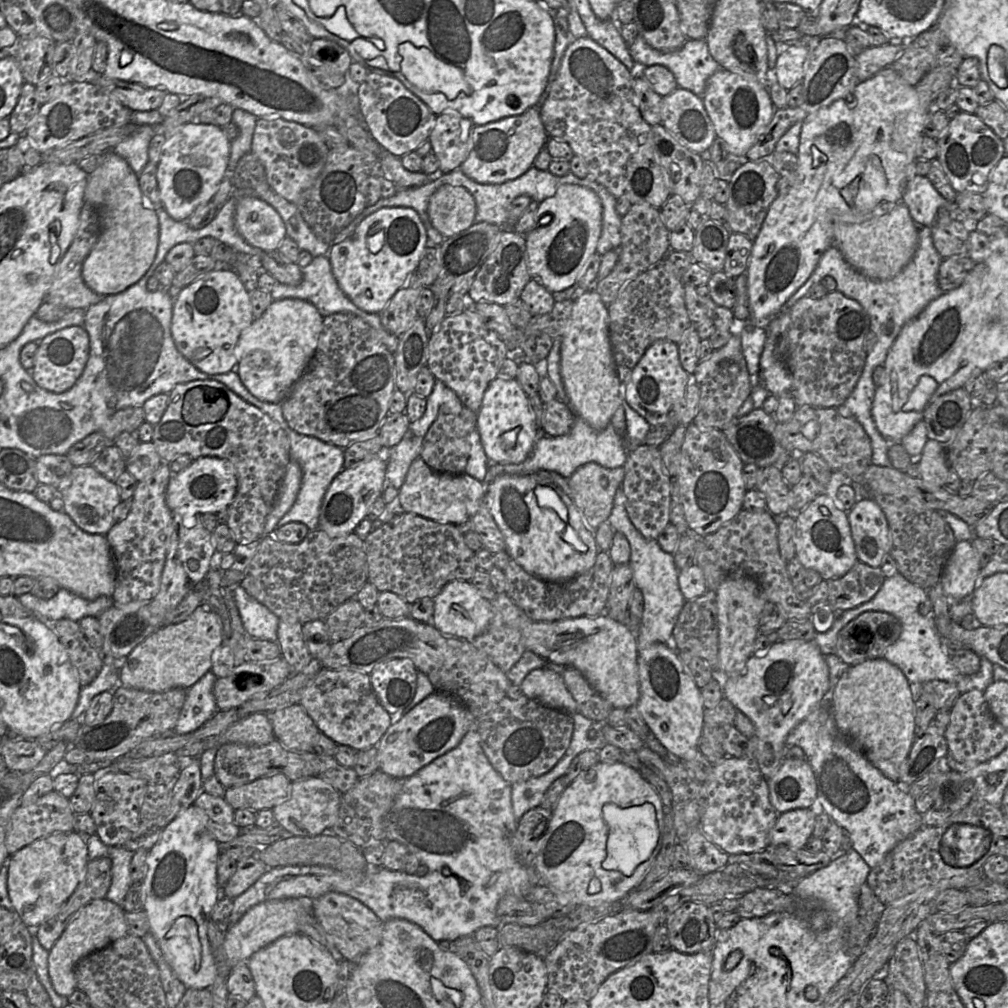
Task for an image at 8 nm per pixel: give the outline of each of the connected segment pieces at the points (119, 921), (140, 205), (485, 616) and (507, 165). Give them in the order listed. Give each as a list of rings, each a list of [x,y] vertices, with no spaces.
[[[106,898],[97,899],[85,905],[67,925],[49,951],[48,970],[55,991],[65,998],[70,996],[77,989],[74,973],[76,964],[88,954],[105,948],[127,934],[130,933],[125,919],[125,911],[121,906]]]
[[[113,150],[104,153],[101,165],[89,174],[84,200],[95,207],[100,236],[82,266],[82,278],[95,293],[110,296],[136,284],[151,267],[159,245],[159,221],[147,204],[138,175]]]
[[[452,580],[433,598],[432,625],[443,634],[471,640],[481,634],[493,618],[493,607],[469,581]]]
[[[533,106],[517,116],[505,117],[484,125],[475,125],[471,148],[460,166],[462,172],[472,180],[484,184],[500,184],[516,179],[527,172],[550,138],[540,117],[540,107]]]

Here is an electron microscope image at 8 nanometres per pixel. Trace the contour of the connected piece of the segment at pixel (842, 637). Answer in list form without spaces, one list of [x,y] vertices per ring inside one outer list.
[[[865,611],[839,631],[835,654],[847,665],[882,657],[901,631],[901,623],[892,614]]]

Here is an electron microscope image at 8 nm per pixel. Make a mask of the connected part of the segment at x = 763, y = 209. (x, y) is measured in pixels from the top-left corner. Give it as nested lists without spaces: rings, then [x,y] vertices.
[[[769,156],[756,161],[748,161],[735,170],[728,181],[729,196],[725,203],[727,226],[731,232],[744,234],[754,242],[771,203],[779,194],[776,184],[780,177],[769,162]]]

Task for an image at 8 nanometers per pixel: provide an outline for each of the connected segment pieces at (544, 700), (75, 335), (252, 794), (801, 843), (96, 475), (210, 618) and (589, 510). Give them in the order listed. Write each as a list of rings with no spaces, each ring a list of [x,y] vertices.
[[[546,668],[530,671],[520,688],[523,694],[553,709],[574,714],[577,704],[564,684],[562,675]]]
[[[71,326],[47,335],[38,343],[30,375],[36,384],[52,393],[69,390],[82,375],[90,353],[87,331],[81,326]]]
[[[283,774],[266,776],[225,790],[223,799],[234,809],[272,810],[288,794],[292,782]]]
[[[812,808],[781,813],[769,834],[769,847],[786,846],[791,850],[805,847],[812,837],[816,813]]]
[[[91,465],[73,467],[66,484],[57,489],[57,494],[63,500],[63,511],[83,531],[106,535],[115,525],[113,511],[121,502],[119,489]]]
[[[205,603],[186,620],[164,626],[147,637],[120,662],[119,685],[148,692],[174,688],[188,690],[211,670],[215,653],[223,644],[222,622]]]
[[[595,462],[580,466],[569,478],[570,498],[581,513],[584,522],[592,530],[606,522],[613,508],[614,497],[624,479],[624,468],[605,468]]]

